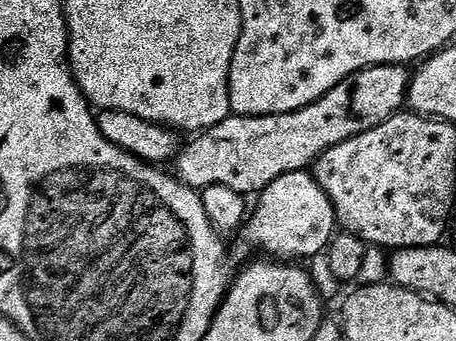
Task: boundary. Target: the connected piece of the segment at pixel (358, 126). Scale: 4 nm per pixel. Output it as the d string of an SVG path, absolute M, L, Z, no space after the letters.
M379 64L373 68L363 68L361 72L350 74L330 94L326 94L318 102L306 106L297 112L287 112L281 116L238 116L229 115L218 126L209 128L207 132L197 135L188 145L179 149L175 157L175 175L188 187L203 190L212 184L230 186L230 190L238 190L245 194L259 194L270 182L282 178L287 172L302 172L311 169L316 159L330 146L338 146L338 142L346 142L366 130L374 130L382 122L396 115L405 107L408 99L408 82L410 72L403 64Z

